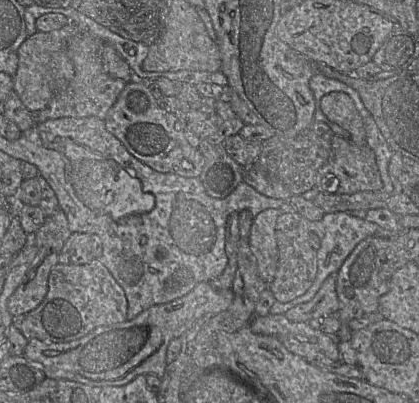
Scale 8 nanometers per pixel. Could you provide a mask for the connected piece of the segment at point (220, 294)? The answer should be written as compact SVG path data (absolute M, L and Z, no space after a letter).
M200 282L181 298L151 306L131 320L98 327L77 340L54 343L31 338L24 356L40 366L47 378L67 379L95 387L125 385L138 375L162 377L167 366L169 343L205 315L226 310L233 298L231 289L217 290L209 282Z

